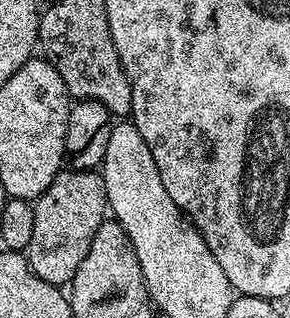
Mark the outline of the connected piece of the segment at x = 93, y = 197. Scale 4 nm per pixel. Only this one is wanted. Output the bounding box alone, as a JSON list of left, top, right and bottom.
[27,169,109,288]

